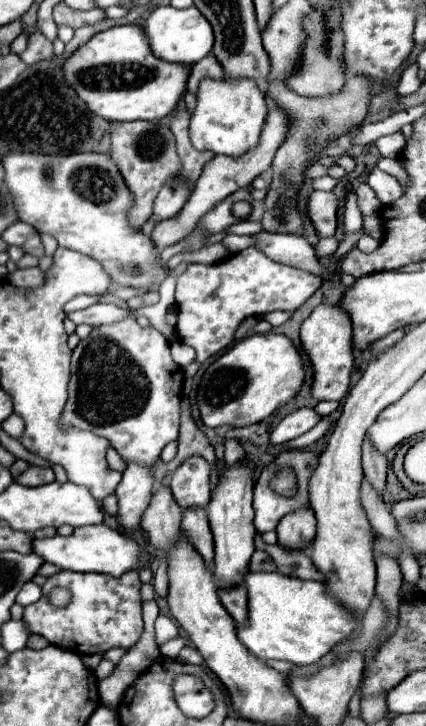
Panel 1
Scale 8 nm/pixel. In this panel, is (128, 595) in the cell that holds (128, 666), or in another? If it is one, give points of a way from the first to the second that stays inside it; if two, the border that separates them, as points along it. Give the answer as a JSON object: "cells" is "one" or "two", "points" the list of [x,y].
{"cells":"two","points":[[128,651],[130,648],[132,648],[132,646],[135,646],[138,643],[138,640],[142,637],[144,631],[142,610],[143,602]]}

